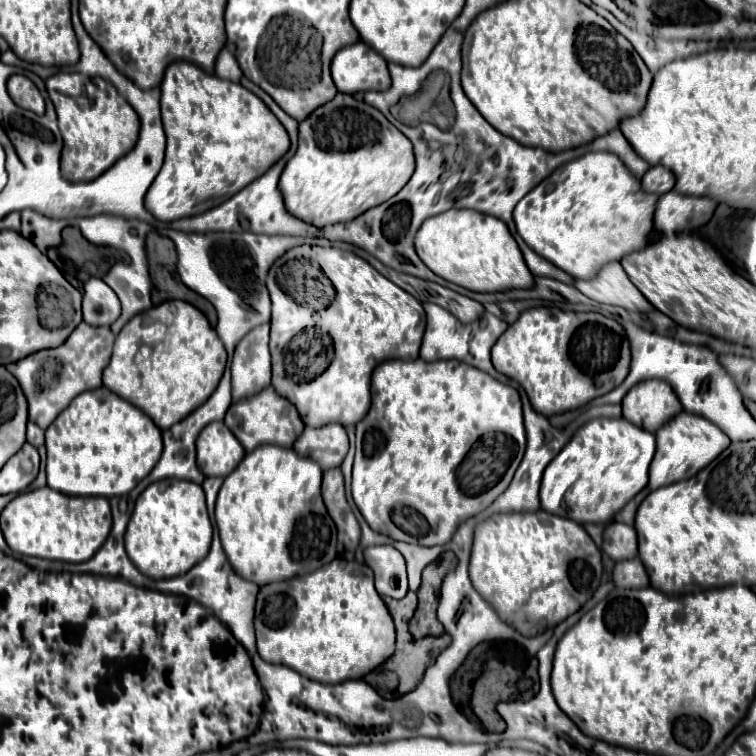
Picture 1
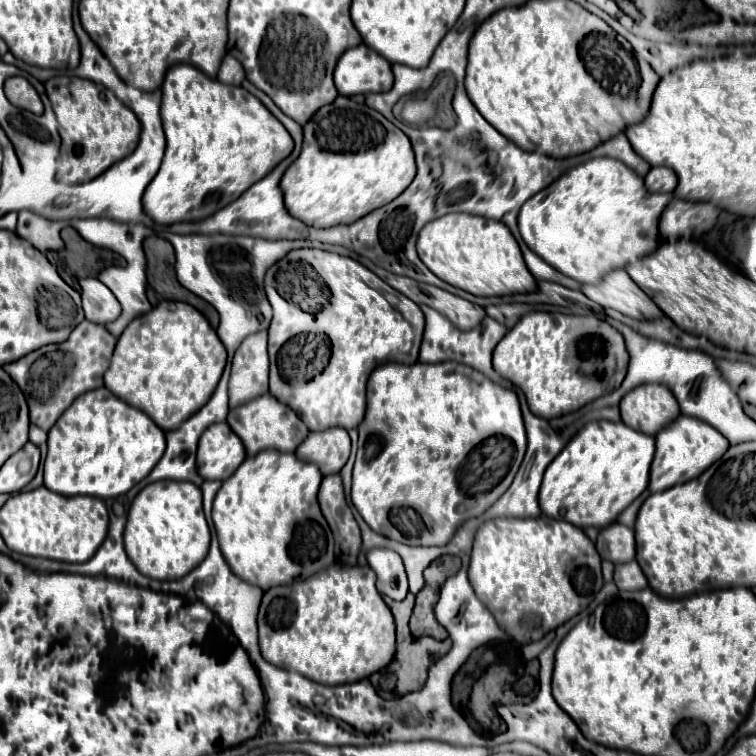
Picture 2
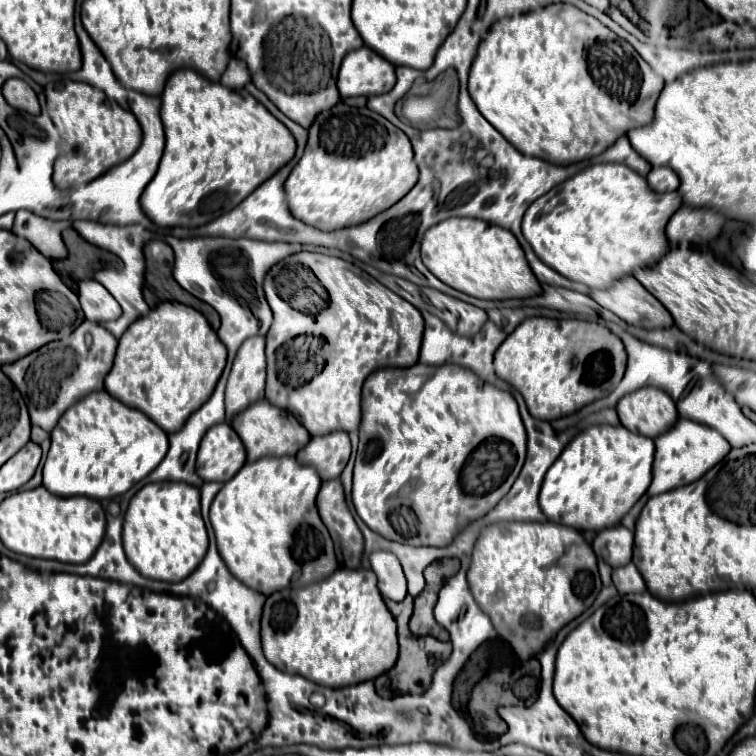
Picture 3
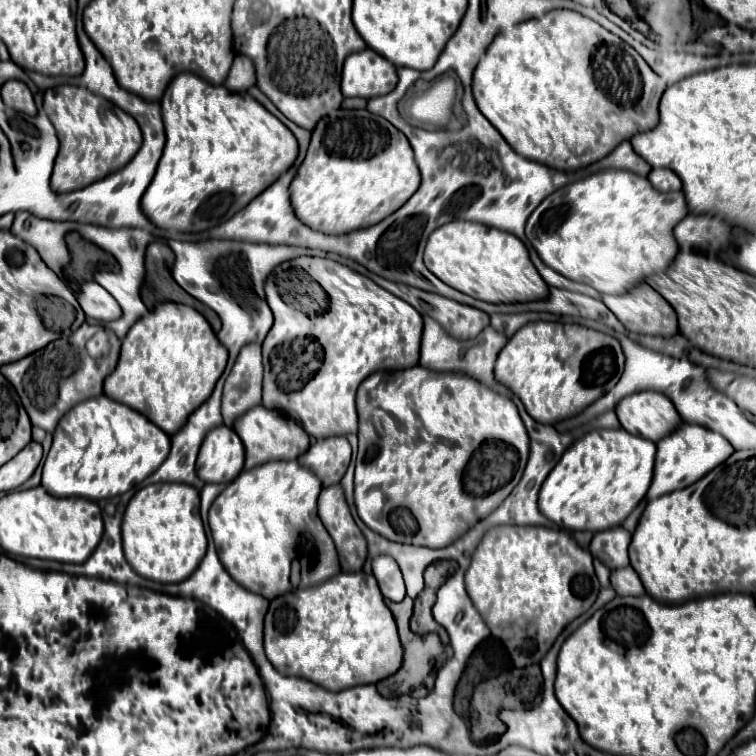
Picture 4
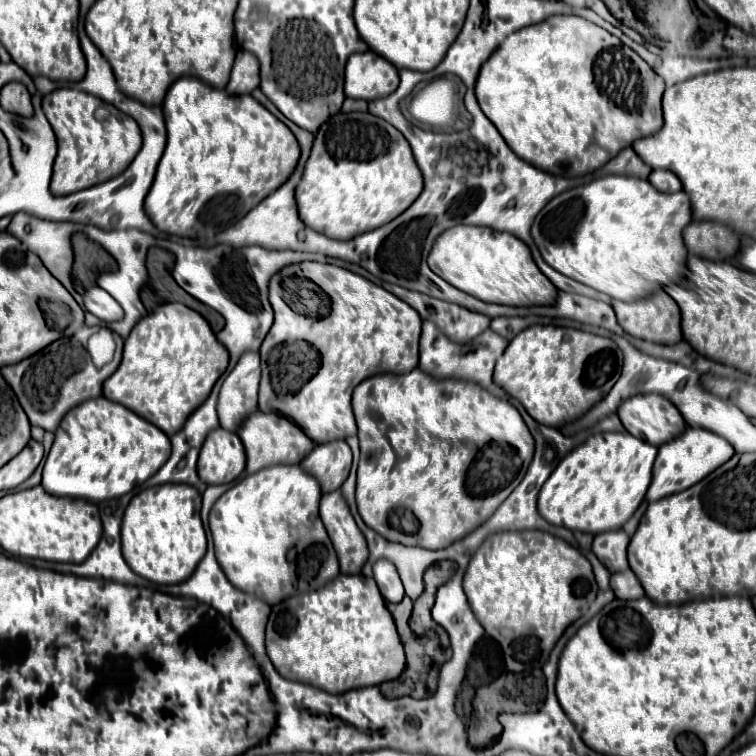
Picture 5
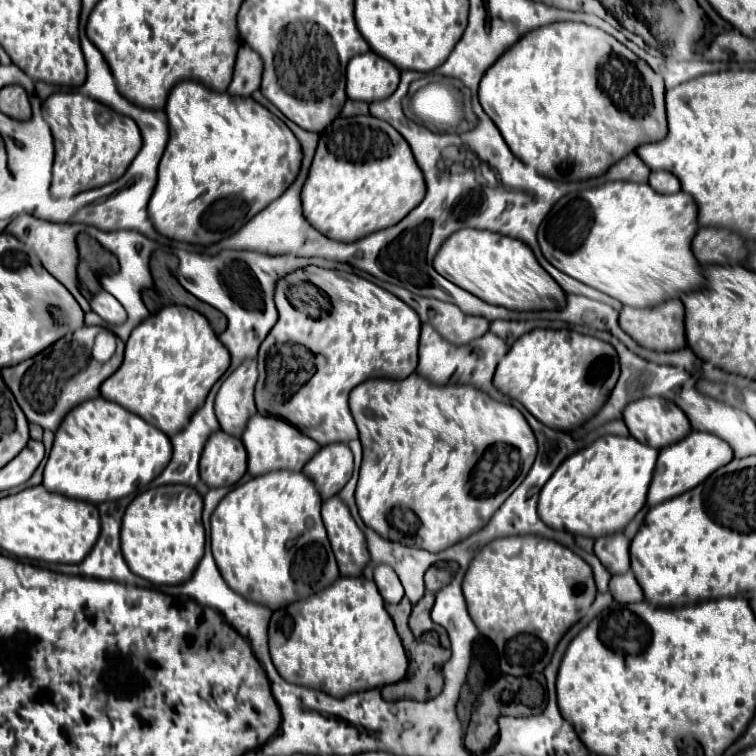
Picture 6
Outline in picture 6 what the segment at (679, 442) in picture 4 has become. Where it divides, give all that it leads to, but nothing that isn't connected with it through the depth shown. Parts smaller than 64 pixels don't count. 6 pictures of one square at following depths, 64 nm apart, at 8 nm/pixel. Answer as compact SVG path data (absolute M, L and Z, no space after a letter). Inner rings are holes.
M692 430L680 442L674 442L660 450L656 468L654 468L654 476L652 476L652 484L648 490L648 506L660 504L676 494L684 494L684 490L690 490L692 486L698 486L700 482L704 482L704 478L708 478L708 474L712 474L720 466L726 466L732 458L734 458L734 452L728 442L724 442L722 438L718 438L710 432Z

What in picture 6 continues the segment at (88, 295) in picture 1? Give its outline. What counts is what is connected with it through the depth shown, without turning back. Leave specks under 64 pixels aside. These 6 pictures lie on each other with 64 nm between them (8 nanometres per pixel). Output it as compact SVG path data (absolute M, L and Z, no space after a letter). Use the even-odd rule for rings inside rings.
M100 290L90 298L90 308L108 324L122 324L126 320L122 304L106 290Z

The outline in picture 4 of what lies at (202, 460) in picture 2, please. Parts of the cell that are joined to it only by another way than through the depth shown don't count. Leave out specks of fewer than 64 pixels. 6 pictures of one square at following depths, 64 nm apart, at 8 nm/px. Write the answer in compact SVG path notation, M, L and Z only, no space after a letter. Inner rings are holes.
M228 426L212 428L198 454L196 472L204 482L232 482L244 468L244 446L238 434Z

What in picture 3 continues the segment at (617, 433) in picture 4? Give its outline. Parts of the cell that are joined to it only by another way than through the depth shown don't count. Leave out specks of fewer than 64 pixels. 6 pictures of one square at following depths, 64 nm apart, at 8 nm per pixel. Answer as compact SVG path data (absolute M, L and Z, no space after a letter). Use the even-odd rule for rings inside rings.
M622 424L590 426L580 432L548 468L540 490L540 508L548 520L572 526L580 532L598 532L616 526L648 490L652 480L652 460L652 438L630 432Z

